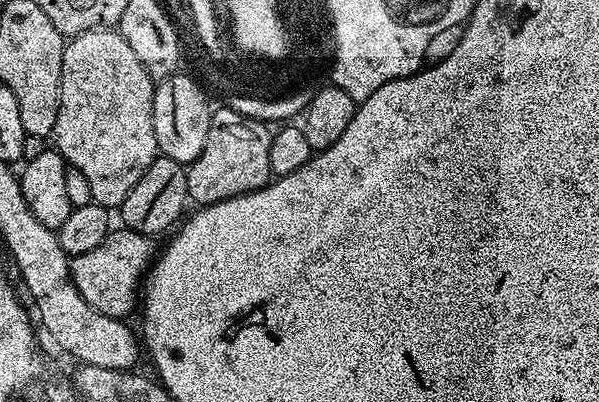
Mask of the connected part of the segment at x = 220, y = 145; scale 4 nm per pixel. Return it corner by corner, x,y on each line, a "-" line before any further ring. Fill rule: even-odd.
218,108
210,115
208,136
195,162
189,163
188,198
199,207
211,206
232,196
259,190
271,181
268,164
271,127
265,121
249,118
234,110

